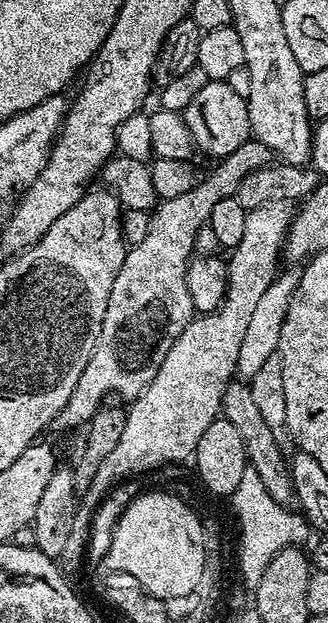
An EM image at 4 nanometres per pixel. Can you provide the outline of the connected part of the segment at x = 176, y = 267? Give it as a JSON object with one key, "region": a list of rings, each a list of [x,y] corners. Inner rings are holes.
{"region":[[[255,140],[246,141],[242,144],[242,148],[230,152],[230,156],[219,159],[213,165],[216,167],[205,178],[203,175],[190,192],[185,192],[174,199],[163,200],[155,207],[148,223],[146,240],[142,240],[142,244],[131,247],[126,260],[122,260],[122,268],[118,272],[118,277],[114,279],[114,288],[106,304],[106,316],[102,320],[102,332],[98,336],[96,350],[90,356],[90,364],[86,364],[86,372],[82,372],[82,380],[78,380],[78,388],[74,388],[74,396],[56,417],[55,429],[72,430],[75,426],[87,427],[100,408],[111,399],[108,398],[111,394],[131,400],[146,392],[154,376],[158,376],[158,368],[162,368],[162,360],[166,360],[170,348],[174,348],[174,340],[182,336],[182,332],[194,317],[186,276],[188,264],[192,261],[196,250],[198,232],[202,227],[207,226],[210,212],[221,200],[235,198],[240,182],[246,180],[250,172],[269,165],[273,158],[273,152],[270,148],[266,148],[266,144]]]}

